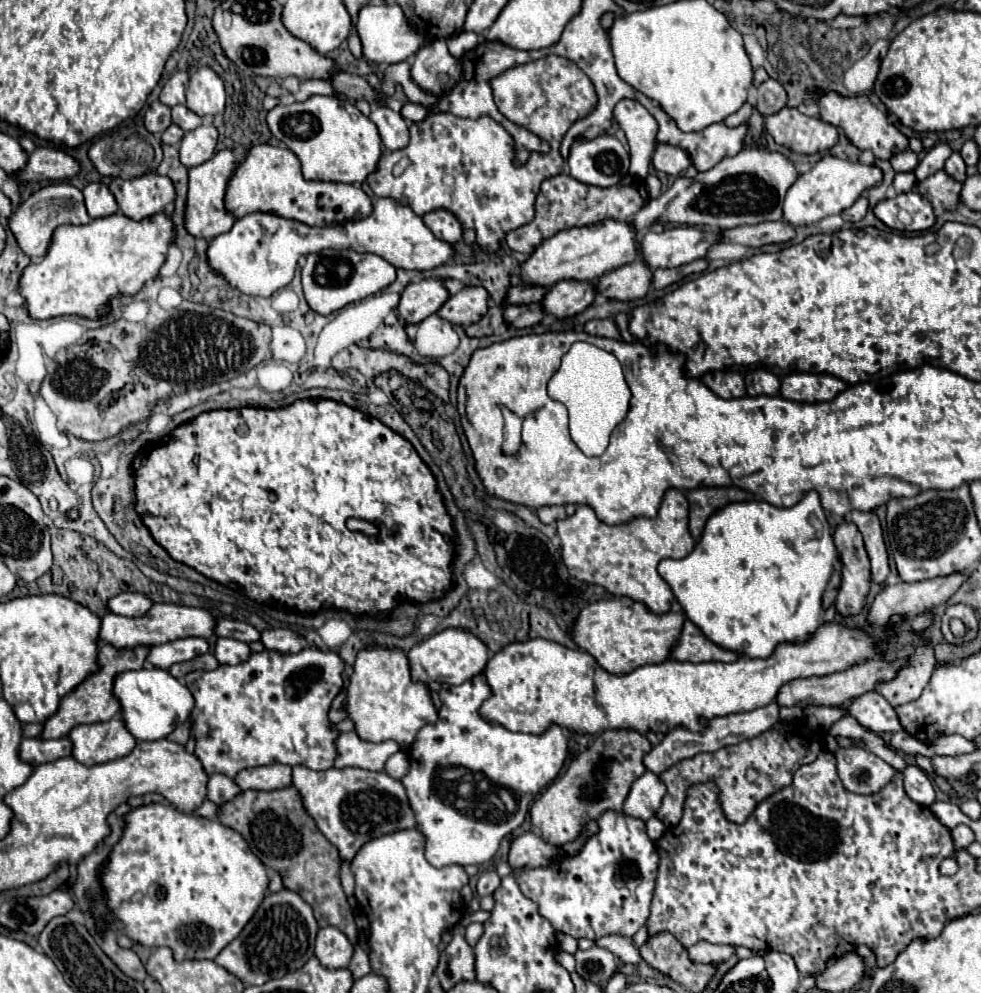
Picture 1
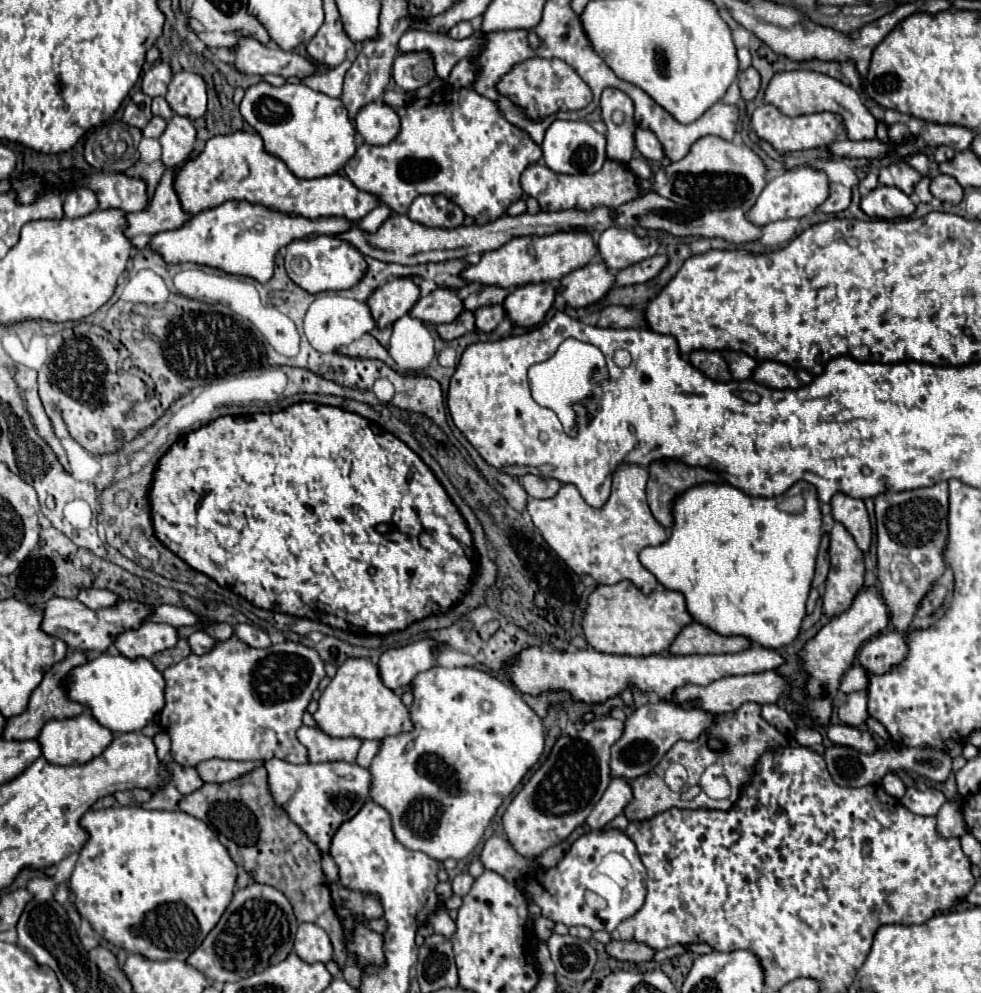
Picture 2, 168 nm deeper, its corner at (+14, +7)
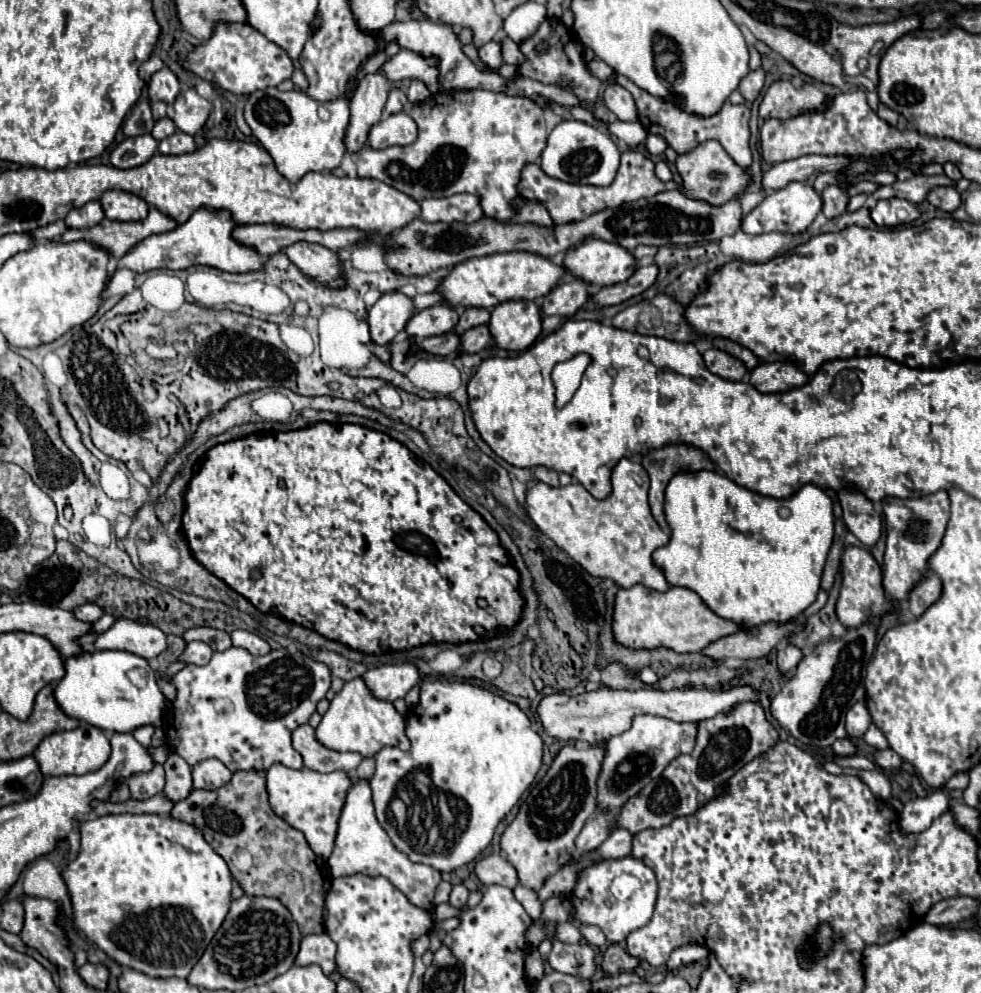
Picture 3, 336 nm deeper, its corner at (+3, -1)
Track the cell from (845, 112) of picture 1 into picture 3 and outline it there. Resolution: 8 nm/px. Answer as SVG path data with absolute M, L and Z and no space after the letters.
M778 80L762 96L758 116L762 120L768 118L786 120L808 110L816 110L816 108L822 110L824 106L826 106L826 94L822 90L814 86L804 86L796 90L788 80Z

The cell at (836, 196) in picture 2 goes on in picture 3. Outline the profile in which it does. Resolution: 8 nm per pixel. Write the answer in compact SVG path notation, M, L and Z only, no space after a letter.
M826 186L820 194L822 198L822 214L826 218L836 218L840 214L844 214L846 204L848 204L848 196L844 188L838 186Z

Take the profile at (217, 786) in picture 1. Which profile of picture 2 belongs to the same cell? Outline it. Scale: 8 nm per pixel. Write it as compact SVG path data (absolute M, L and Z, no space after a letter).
M171 762L167 766L169 766L169 770L173 770L173 784L177 786L177 790L181 794L191 794L203 786L203 780L197 776L195 768L185 768L175 762Z

